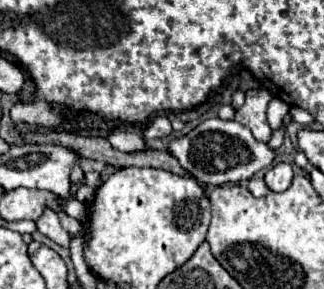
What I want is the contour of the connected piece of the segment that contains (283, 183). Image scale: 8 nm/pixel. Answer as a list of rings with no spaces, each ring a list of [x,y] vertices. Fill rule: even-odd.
[[[275,164],[265,174],[265,182],[273,192],[285,192],[291,186],[291,180],[293,180],[291,164]]]

